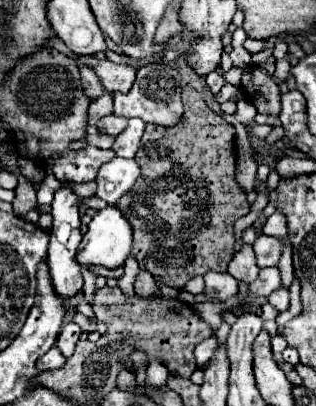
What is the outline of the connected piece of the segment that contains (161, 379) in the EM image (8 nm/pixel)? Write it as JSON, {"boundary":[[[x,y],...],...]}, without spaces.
{"boundary":[[[152,358],[152,360],[148,362],[148,368],[146,368],[146,384],[148,384],[150,388],[164,388],[168,376],[170,376],[170,372],[168,372],[164,360]]]}

